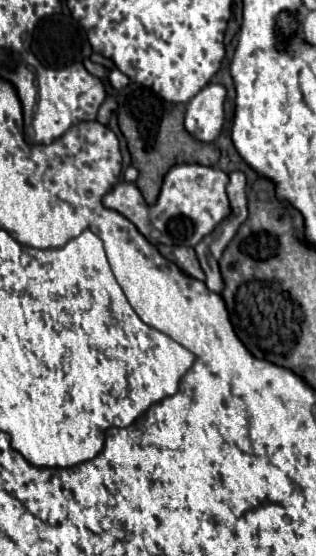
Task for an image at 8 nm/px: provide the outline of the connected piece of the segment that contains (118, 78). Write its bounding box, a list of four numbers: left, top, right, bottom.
[108,69,130,89]

